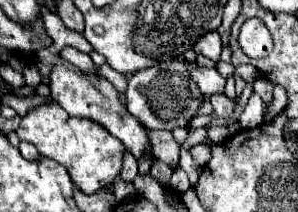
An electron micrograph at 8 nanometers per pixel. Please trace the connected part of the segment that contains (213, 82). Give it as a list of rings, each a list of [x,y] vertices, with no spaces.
[[[185,61],[187,69],[189,69],[189,75],[191,79],[197,83],[199,91],[205,95],[205,97],[211,97],[213,93],[223,93],[225,89],[225,77],[221,77],[217,73],[217,69],[209,69],[209,67],[201,67],[197,65],[195,61]]]

